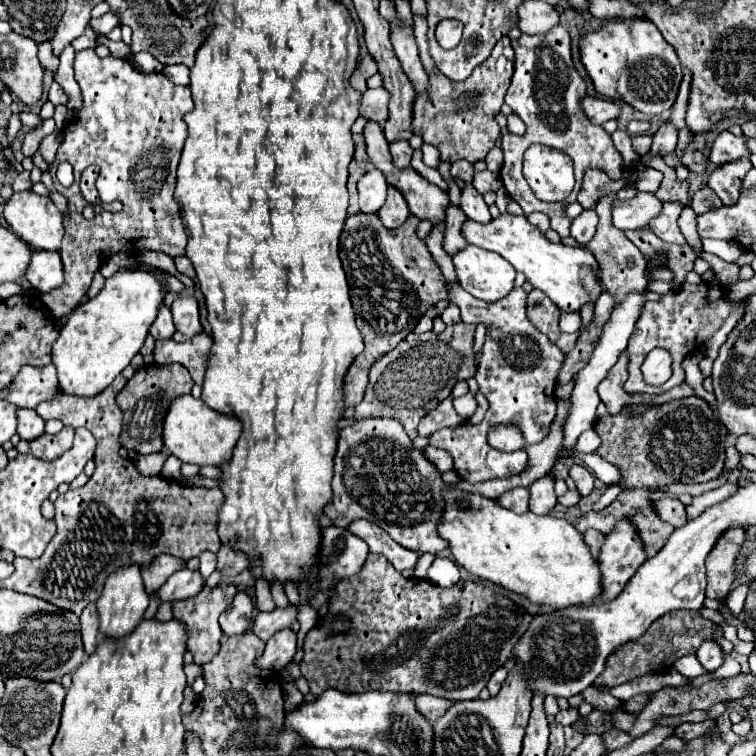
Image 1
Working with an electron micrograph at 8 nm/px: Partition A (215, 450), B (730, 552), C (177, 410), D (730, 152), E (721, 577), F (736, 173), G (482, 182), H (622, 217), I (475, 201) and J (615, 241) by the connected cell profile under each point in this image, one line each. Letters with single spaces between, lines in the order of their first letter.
A C
B E
D
F
G
H
I
J

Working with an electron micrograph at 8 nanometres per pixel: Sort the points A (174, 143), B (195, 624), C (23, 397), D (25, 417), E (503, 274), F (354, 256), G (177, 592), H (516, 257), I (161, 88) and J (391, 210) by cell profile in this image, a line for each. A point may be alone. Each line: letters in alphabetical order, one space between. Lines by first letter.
A I
B
C
D
E
F
G
H
J

